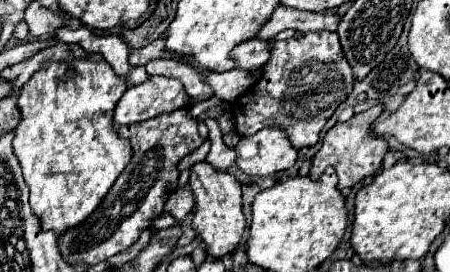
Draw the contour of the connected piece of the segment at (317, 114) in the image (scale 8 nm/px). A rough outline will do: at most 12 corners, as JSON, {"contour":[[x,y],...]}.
{"contour":[[337,33],[275,41],[239,135],[311,147],[353,91]]}

